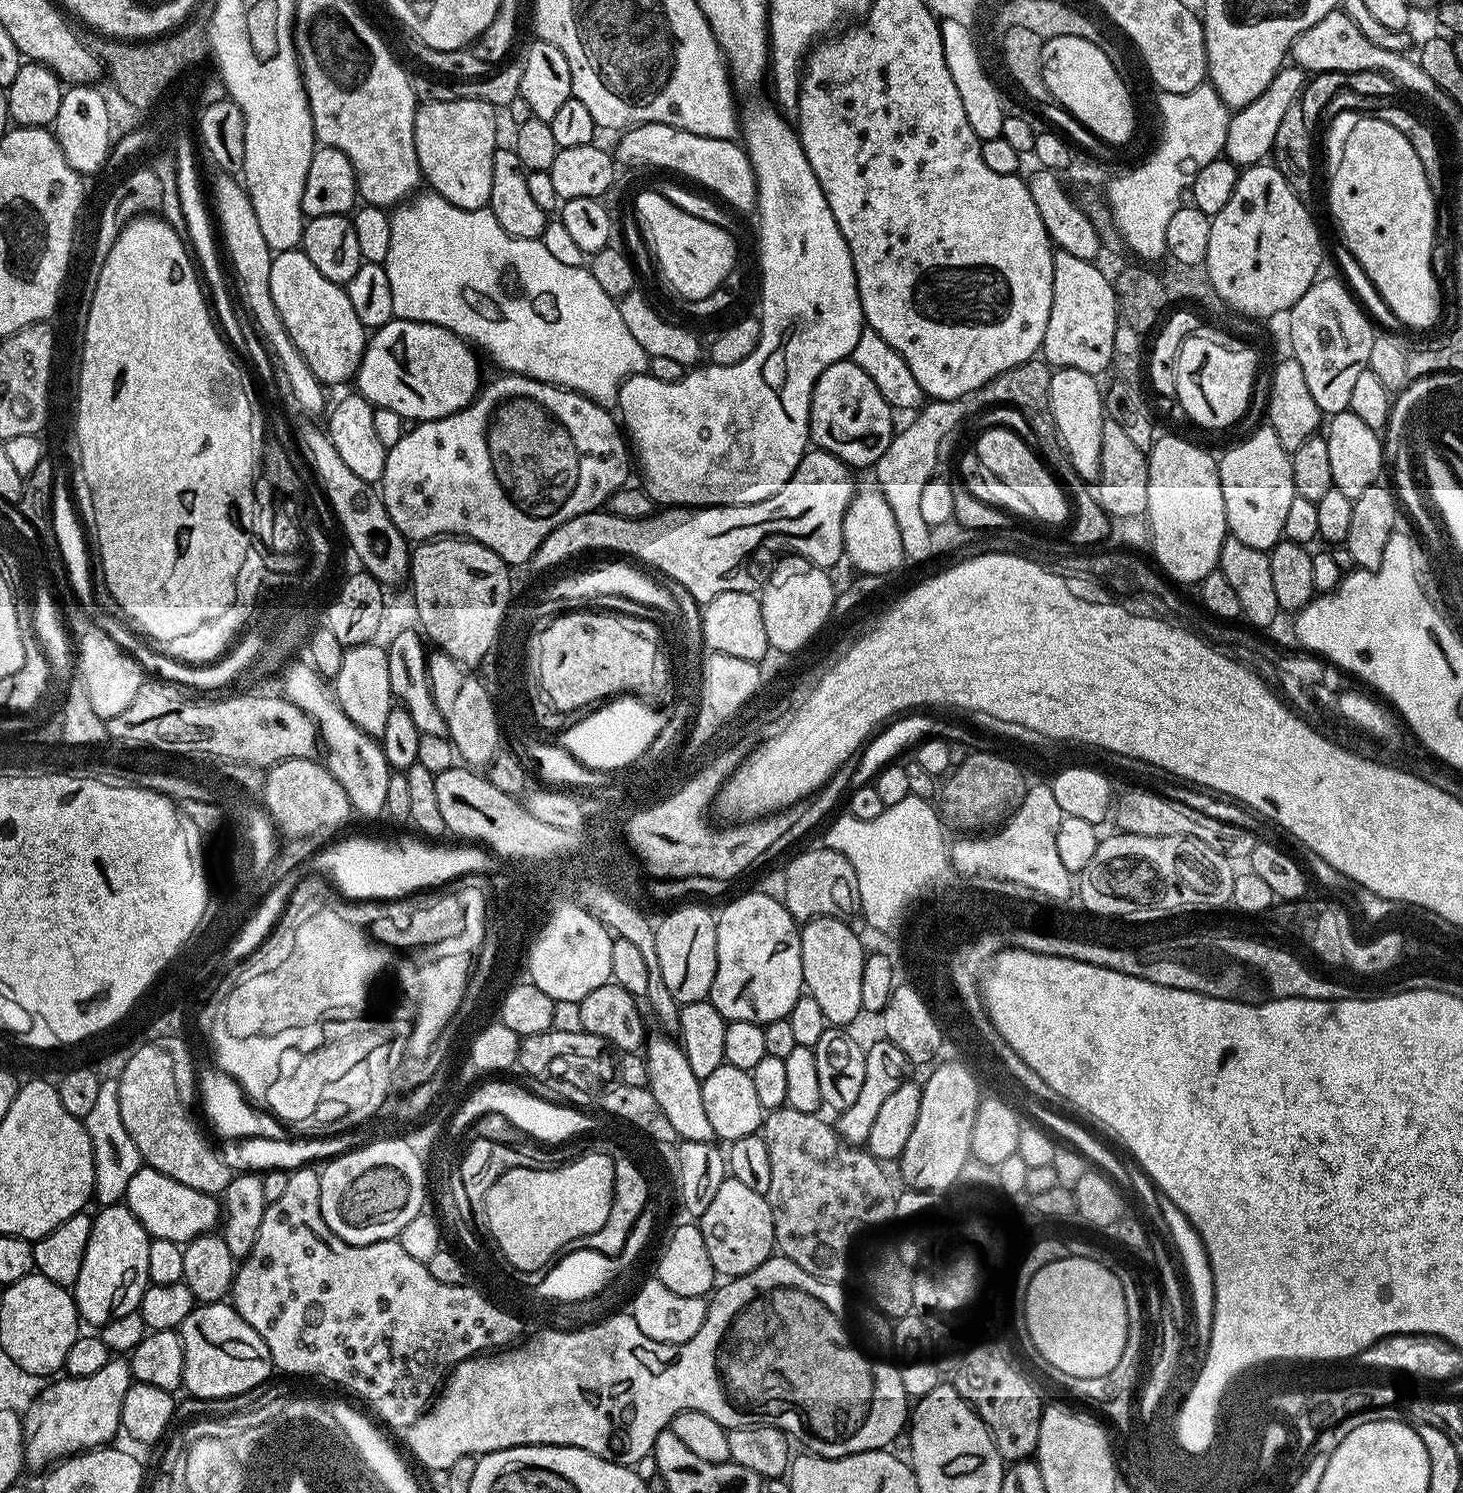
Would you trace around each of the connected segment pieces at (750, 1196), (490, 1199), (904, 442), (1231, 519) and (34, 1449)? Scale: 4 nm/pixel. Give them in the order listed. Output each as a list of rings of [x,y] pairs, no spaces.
[[[725,1178],[714,1193],[710,1206],[706,1206],[706,1214],[698,1218],[698,1227],[702,1242],[706,1242],[706,1250],[710,1253],[710,1262],[721,1277],[750,1274],[750,1270],[762,1266],[762,1262],[774,1255],[774,1214],[768,1205],[767,1195],[750,1190],[743,1182]]]
[[[585,1151],[583,1156],[573,1162],[572,1168],[564,1168],[564,1172],[512,1172],[512,1176],[500,1179],[494,1186],[490,1186],[490,1194],[486,1194],[484,1205],[486,1206],[486,1222],[488,1223],[488,1236],[496,1239],[496,1244],[500,1247],[500,1252],[507,1263],[513,1264],[521,1272],[540,1272],[547,1269],[549,1265],[557,1259],[558,1254],[563,1253],[575,1240],[581,1240],[586,1234],[594,1234],[594,1230],[598,1230],[598,1226],[602,1226],[606,1222],[606,1218],[610,1214],[610,1202],[612,1201],[612,1191],[614,1190],[614,1160],[611,1155],[599,1152],[597,1156],[591,1156]]]
[[[932,400],[919,409],[918,415],[920,417],[913,424],[908,424],[901,432],[899,429],[895,433],[895,442],[886,446],[886,454],[882,454],[882,458],[878,458],[878,462],[874,466],[876,480],[880,483],[879,495],[885,496],[890,502],[890,510],[894,510],[894,522],[898,522],[898,534],[902,534],[902,550],[909,561],[928,560],[934,556],[931,544],[934,528],[927,525],[925,519],[922,518],[921,493],[926,484],[937,475],[936,463],[940,460],[940,443],[955,430],[956,425],[964,420],[963,416],[960,415],[956,400]]]
[[[1263,426],[1253,436],[1245,438],[1241,444],[1236,444],[1224,457],[1219,457],[1220,485],[1222,486],[1222,502],[1226,510],[1226,522],[1231,536],[1238,542],[1246,542],[1246,546],[1254,546],[1254,550],[1268,552],[1284,539],[1286,513],[1290,502],[1297,496],[1292,477],[1292,462],[1290,454],[1278,442],[1278,434],[1274,434],[1271,426]]]
[[[110,1358],[102,1370],[90,1374],[86,1378],[68,1376],[57,1384],[49,1383],[40,1392],[40,1396],[22,1413],[24,1422],[24,1463],[29,1469],[47,1469],[53,1462],[59,1462],[67,1457],[111,1445],[117,1439],[122,1414],[122,1398],[126,1398],[126,1390],[134,1383],[132,1365],[124,1358]]]

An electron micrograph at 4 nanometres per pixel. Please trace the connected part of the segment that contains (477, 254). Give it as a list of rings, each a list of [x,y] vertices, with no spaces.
[[[431,190],[421,191],[411,198],[395,205],[390,212],[390,254],[386,254],[383,263],[386,278],[390,278],[390,295],[394,297],[394,317],[397,320],[413,320],[423,324],[437,324],[449,328],[469,344],[475,346],[485,357],[489,356],[494,363],[508,374],[529,376],[531,380],[555,384],[558,388],[566,388],[569,392],[580,392],[596,404],[615,405],[620,386],[629,376],[639,376],[648,372],[649,354],[634,340],[619,313],[619,303],[594,282],[591,271],[587,267],[565,266],[556,261],[541,240],[514,238],[498,226],[498,218],[494,218],[491,208],[466,210],[446,202],[446,198]]]

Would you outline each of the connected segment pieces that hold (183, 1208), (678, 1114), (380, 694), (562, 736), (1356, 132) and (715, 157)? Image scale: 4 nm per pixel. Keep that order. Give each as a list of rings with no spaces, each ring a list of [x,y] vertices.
[[[142,1166],[138,1174],[130,1178],[124,1200],[151,1239],[166,1238],[181,1246],[189,1240],[211,1233],[215,1229],[212,1227],[215,1224],[217,1227],[222,1220],[222,1208],[217,1197],[190,1190],[190,1186],[182,1186],[182,1182],[174,1182],[174,1178],[166,1178],[166,1174],[147,1166]]]
[[[649,1035],[646,1040],[646,1059],[648,1061],[648,1089],[654,1094],[658,1106],[666,1113],[666,1118],[674,1125],[677,1137],[690,1142],[713,1143],[717,1139],[710,1117],[702,1107],[702,1081],[690,1070],[684,1049],[671,1035]]]
[[[374,642],[347,647],[343,654],[342,667],[334,677],[332,686],[336,700],[356,726],[371,736],[384,736],[390,710],[394,706],[389,658],[385,647]]]
[[[652,716],[652,720],[585,720],[573,721],[559,733],[558,743],[570,755],[593,771],[617,772],[641,756],[667,727],[668,720]]]
[[[1340,112],[1332,120],[1332,129],[1328,132],[1328,204],[1332,207],[1332,216],[1344,235],[1344,244],[1352,251],[1354,259],[1360,263],[1362,271],[1368,275],[1370,283],[1376,287],[1384,304],[1408,328],[1432,328],[1440,316],[1440,288],[1436,285],[1436,272],[1432,269],[1432,243],[1436,240],[1436,200],[1437,193],[1430,190],[1430,182],[1426,182],[1426,170],[1422,170],[1422,162],[1418,162],[1418,154],[1414,154],[1414,146],[1406,142],[1406,137],[1399,130],[1394,130],[1390,122],[1382,122],[1376,115],[1363,116],[1360,112]]]
[[[640,124],[637,128],[629,128],[614,147],[614,156],[621,165],[633,164],[636,168],[665,168],[668,172],[677,172],[704,188],[709,188],[716,196],[729,200],[740,212],[752,212],[756,207],[756,175],[747,152],[735,139],[706,138],[698,134],[690,134],[681,128],[665,124]]]

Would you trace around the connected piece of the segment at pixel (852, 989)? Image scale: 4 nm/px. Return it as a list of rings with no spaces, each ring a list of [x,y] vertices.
[[[818,916],[800,928],[802,974],[807,995],[818,1002],[832,1026],[852,1026],[862,1016],[862,966],[866,947],[854,929],[835,916]]]

